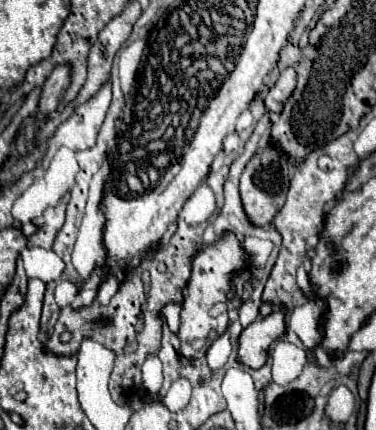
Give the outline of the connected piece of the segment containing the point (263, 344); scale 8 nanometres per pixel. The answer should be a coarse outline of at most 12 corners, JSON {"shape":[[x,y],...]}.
{"shape":[[285,306],[239,338],[239,362],[261,368],[285,336]]}

